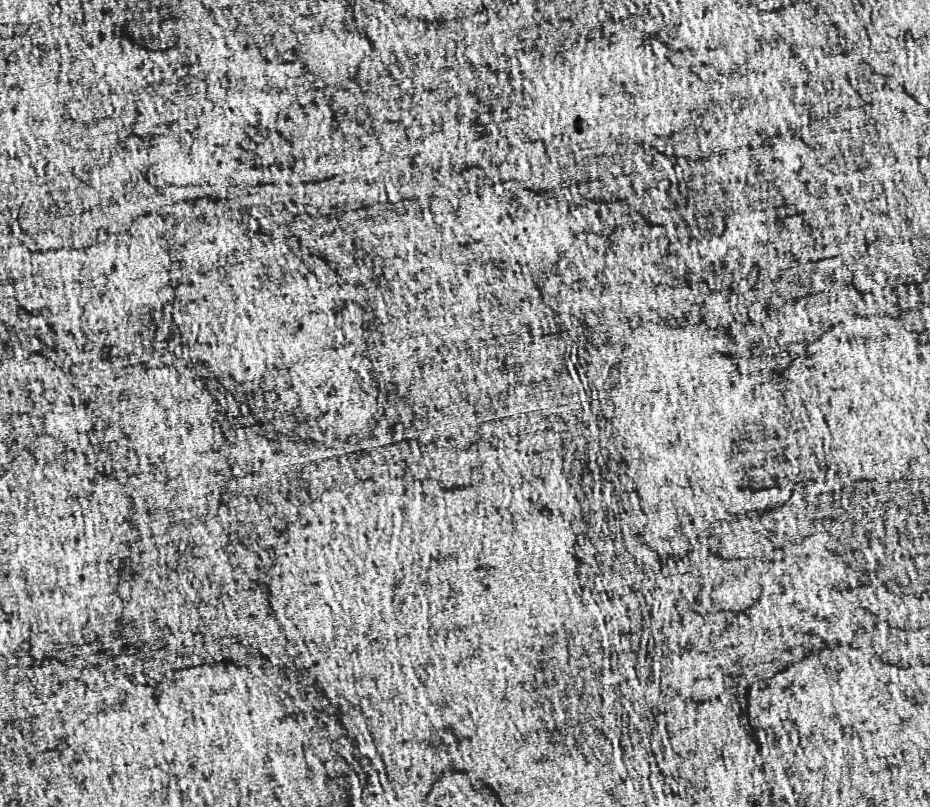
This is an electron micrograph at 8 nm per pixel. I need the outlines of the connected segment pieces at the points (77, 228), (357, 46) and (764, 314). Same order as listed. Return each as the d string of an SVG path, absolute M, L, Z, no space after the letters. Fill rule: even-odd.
M61 172L47 184L31 186L19 202L17 216L11 232L27 250L57 250L57 248L85 248L93 242L95 232L101 228L101 208L97 194L87 188L73 172ZM43 200L43 210L41 210Z
M315 30L315 32L309 32L307 36L303 36L299 42L299 54L301 54L303 64L329 86L349 82L351 76L355 74L357 66L361 64L361 60L371 54L371 48L373 46L371 46L369 38L365 34L361 34L359 30L355 30L355 32L351 32L351 30L341 30L341 32Z
M763 300L753 302L749 312L751 312L751 320L755 324L759 324L759 326L763 326L767 322L767 318L769 318L769 308L767 308L767 302L763 302Z

